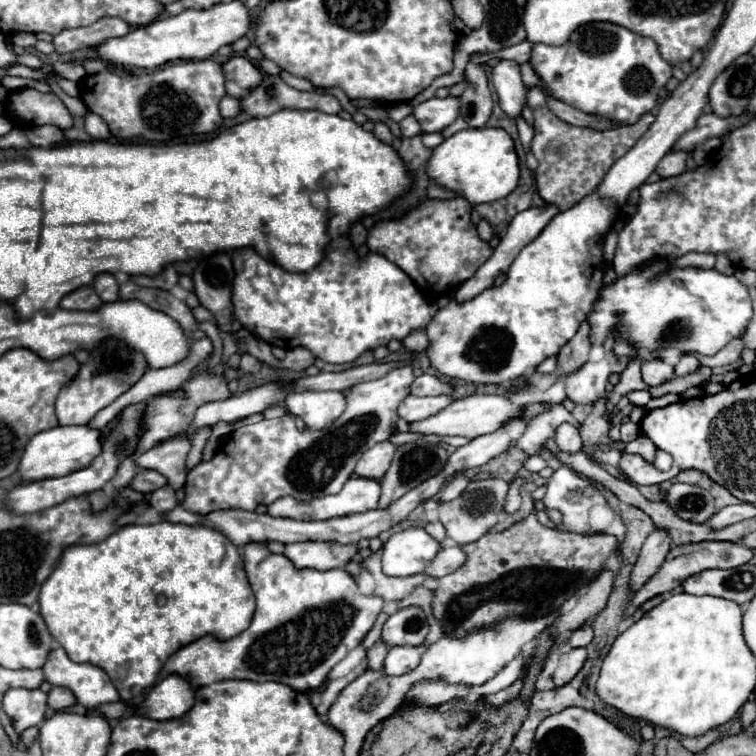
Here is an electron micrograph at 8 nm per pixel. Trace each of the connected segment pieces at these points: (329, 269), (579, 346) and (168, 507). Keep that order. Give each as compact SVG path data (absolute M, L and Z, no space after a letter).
M341 237L331 241L331 245L327 247L327 255L325 259L309 273L289 273L285 269L281 269L279 265L271 265L267 259L259 257L257 253L253 253L253 249L241 249L241 251L233 251L233 265L235 265L235 279L233 279L233 315L235 319L255 337L259 337L261 341L267 341L273 347L281 347L281 349L293 349L293 347L307 347L317 359L323 359L327 363L353 363L361 353L365 351L373 351L377 347L385 347L391 339L405 339L411 331L417 329L427 329L431 317L437 313L437 305L433 301L429 301L427 297L423 297L423 293L419 293L419 287L411 281L411 277L407 277L407 273L403 273L395 263L387 261L383 255L379 253L367 253L367 257L357 259L357 253L351 249L351 241L349 237Z
M585 321L581 325L581 329L577 331L577 335L559 351L557 367L559 367L561 375L571 375L571 373L579 371L587 363L589 349L591 349L587 333L589 333L589 323Z
M163 487L163 489L157 489L153 491L151 495L147 495L149 499L149 505L159 513L159 515L165 515L169 511L173 511L177 507L177 499L175 499L175 491L173 487Z

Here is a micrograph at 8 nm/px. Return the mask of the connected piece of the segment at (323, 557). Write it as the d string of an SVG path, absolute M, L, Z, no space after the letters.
M305 541L305 543L291 543L285 547L285 557L297 569L343 569L357 553L357 545L339 545L339 543L319 543L319 541Z

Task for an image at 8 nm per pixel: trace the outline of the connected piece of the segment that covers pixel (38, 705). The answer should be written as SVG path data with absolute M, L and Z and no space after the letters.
M9 689L3 697L3 709L13 719L13 729L21 735L27 727L39 725L47 711L47 693L41 689Z

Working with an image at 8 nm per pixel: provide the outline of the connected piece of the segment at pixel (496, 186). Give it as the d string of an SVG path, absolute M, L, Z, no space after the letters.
M501 127L463 129L433 149L427 173L439 185L459 191L469 203L487 203L507 197L519 185L519 157L511 135Z

